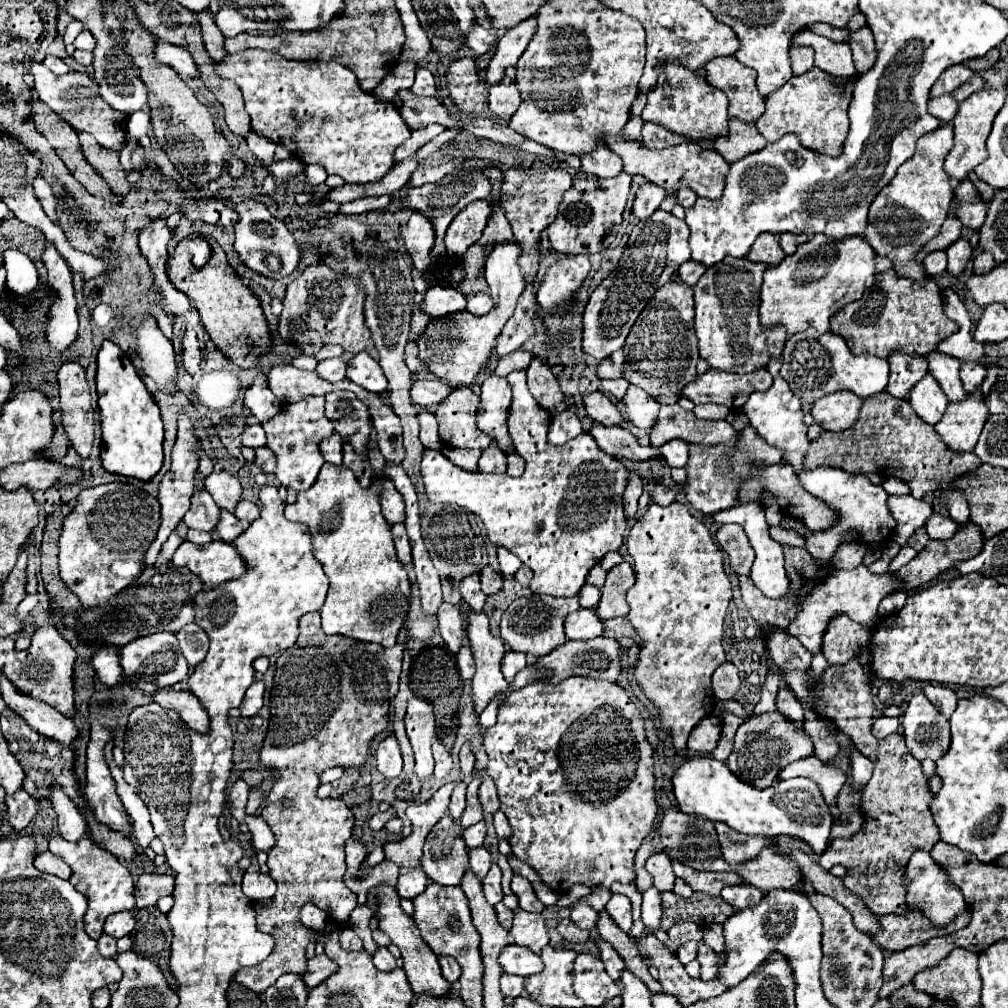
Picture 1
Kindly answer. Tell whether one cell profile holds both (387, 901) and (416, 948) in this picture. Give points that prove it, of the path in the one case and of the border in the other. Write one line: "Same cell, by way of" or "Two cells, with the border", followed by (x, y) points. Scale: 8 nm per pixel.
Same cell, by way of (399, 927)

